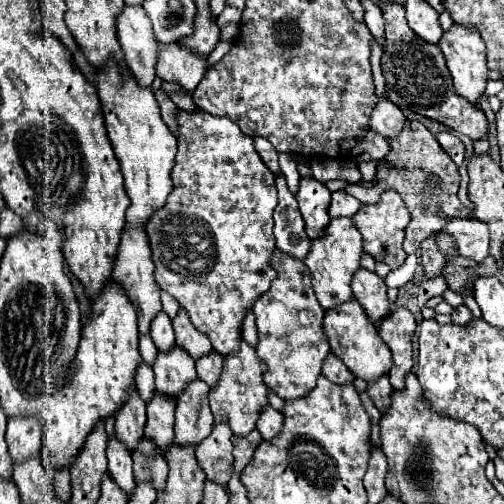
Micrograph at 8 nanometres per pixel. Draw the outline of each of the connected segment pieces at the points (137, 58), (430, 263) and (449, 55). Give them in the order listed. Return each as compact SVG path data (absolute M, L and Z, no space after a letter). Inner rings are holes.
M141 5L123 7L117 19L117 37L135 79L141 85L151 85L155 79L157 39Z
M429 235L423 243L421 243L421 267L423 267L423 277L425 279L435 279L443 273L443 267L447 265L449 255L445 255L443 251L439 251L437 247L437 235Z
M455 23L451 25L449 31L443 33L443 37L439 39L439 47L445 55L447 61L447 69L451 71L453 77L453 85L457 95L465 97L471 103L477 103L479 97L485 93L485 83L487 83L487 57L485 57L485 43L479 35L479 31L475 31L475 27L457 27Z

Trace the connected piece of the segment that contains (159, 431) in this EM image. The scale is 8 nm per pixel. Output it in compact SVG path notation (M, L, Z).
M155 395L147 403L147 423L145 423L145 435L157 443L161 451L165 451L173 443L173 411L175 403L171 399L163 399L161 395Z

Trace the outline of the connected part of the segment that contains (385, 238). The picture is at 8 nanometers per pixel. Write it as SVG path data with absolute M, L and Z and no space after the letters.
M384 192L380 202L375 205L363 204L361 209L353 215L353 221L355 221L355 227L359 229L359 233L363 235L365 253L373 255L375 261L385 261L391 269L397 269L405 261L407 253L403 251L401 243L403 243L403 237L405 237L403 231L409 223L409 211L403 205L403 201L401 201L401 197L397 192Z

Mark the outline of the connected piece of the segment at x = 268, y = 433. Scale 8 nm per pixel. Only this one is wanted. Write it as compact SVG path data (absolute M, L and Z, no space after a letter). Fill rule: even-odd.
M271 405L263 407L263 415L259 415L257 419L257 429L263 435L263 439L273 439L279 433L281 425L283 425L283 415L275 411Z

